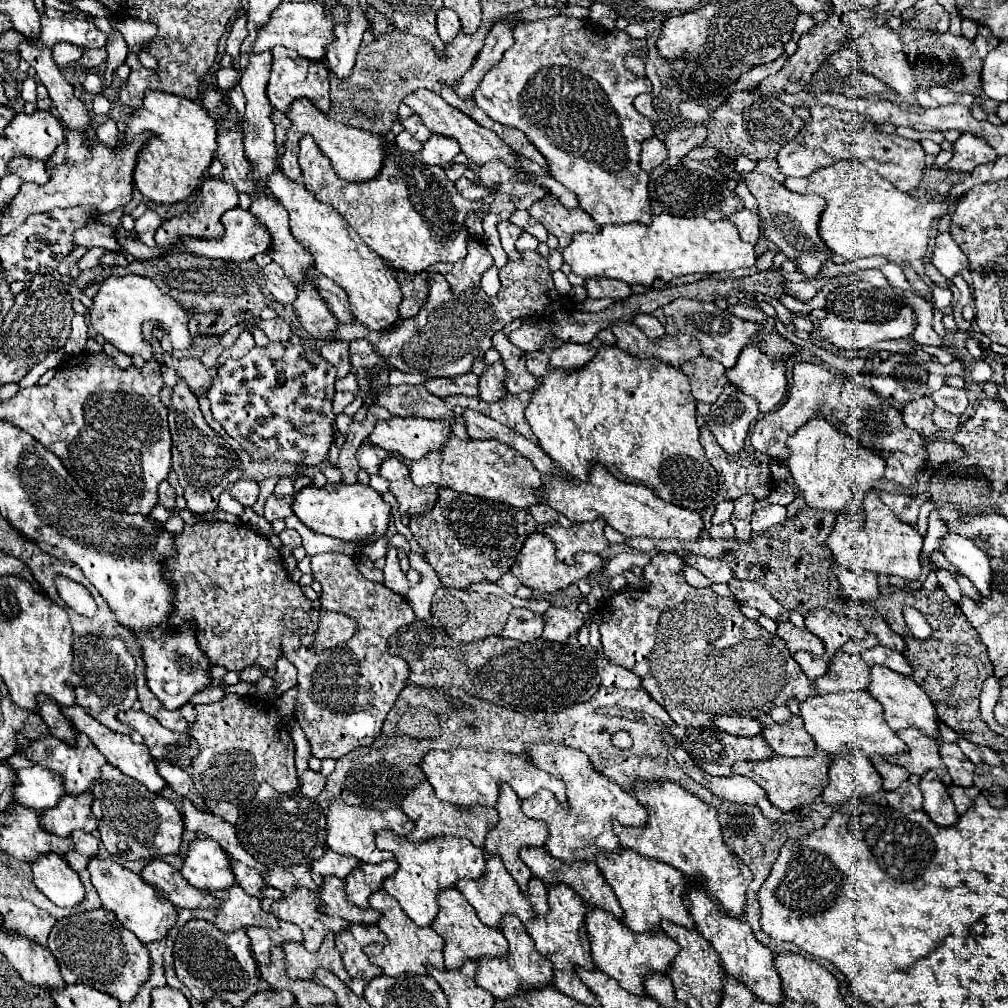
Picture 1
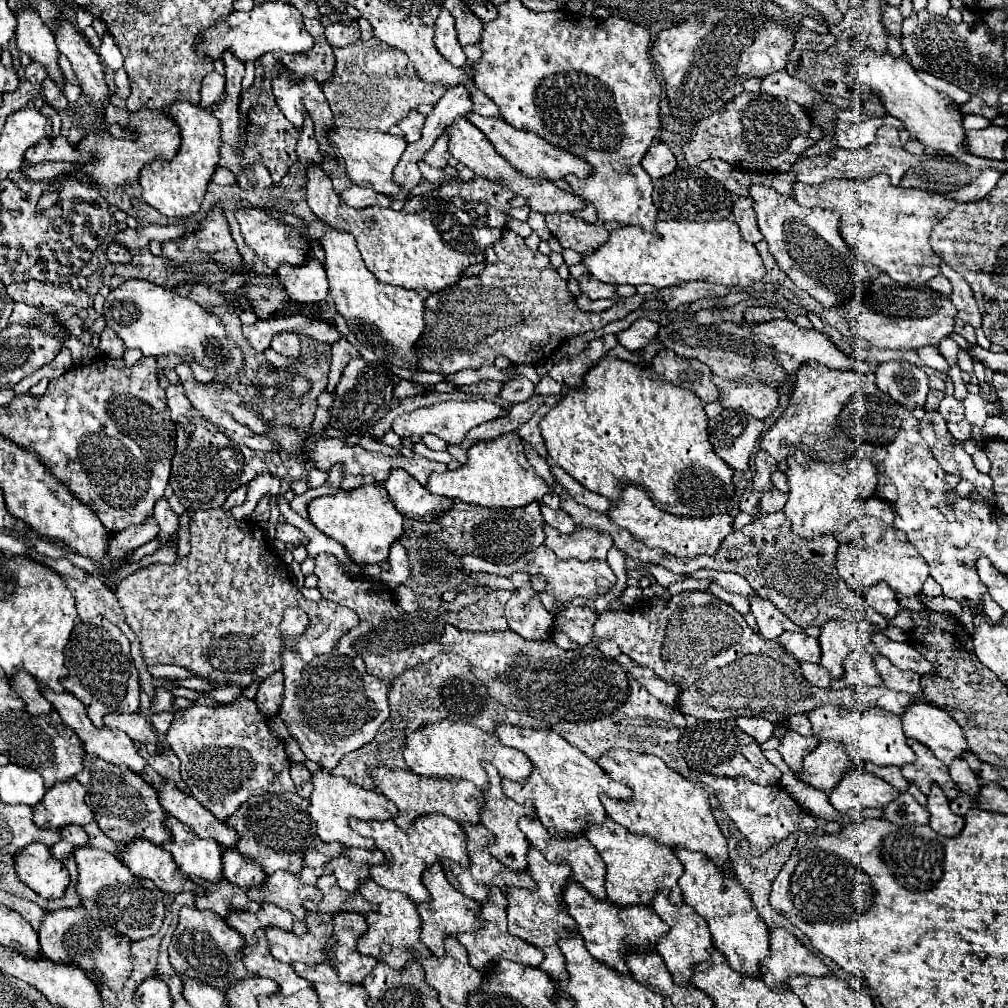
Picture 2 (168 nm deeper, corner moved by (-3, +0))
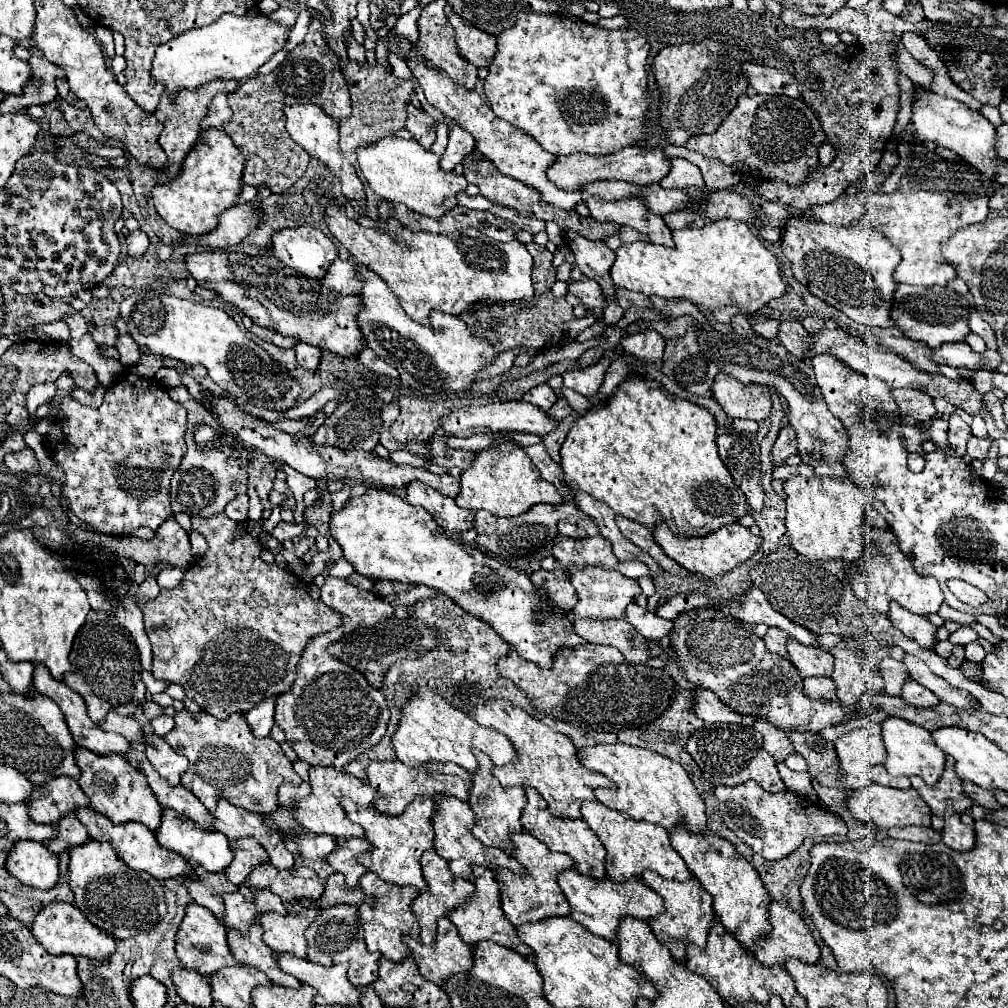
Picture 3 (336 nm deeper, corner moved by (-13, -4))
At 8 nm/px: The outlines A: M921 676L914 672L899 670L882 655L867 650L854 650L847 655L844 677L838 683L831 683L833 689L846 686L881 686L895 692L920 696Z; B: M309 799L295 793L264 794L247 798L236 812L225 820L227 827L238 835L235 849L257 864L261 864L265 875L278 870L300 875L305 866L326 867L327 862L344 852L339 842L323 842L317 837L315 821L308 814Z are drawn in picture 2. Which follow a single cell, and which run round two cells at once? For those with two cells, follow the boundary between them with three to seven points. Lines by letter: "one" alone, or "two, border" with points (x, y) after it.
A: two, border (872, 654), (873, 666), (883, 684)
B: two, border (317, 837), (302, 853), (305, 865)

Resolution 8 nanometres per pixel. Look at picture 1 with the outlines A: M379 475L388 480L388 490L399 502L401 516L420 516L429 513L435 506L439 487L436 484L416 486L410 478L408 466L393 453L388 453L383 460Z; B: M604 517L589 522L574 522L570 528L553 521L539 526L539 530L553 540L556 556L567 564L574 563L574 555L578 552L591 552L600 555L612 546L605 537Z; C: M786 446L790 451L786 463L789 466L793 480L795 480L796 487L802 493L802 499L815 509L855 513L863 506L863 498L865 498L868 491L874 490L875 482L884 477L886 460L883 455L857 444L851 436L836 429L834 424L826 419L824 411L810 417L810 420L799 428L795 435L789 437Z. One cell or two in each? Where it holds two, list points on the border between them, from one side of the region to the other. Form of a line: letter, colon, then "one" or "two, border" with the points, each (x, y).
A: one
B: one
C: one

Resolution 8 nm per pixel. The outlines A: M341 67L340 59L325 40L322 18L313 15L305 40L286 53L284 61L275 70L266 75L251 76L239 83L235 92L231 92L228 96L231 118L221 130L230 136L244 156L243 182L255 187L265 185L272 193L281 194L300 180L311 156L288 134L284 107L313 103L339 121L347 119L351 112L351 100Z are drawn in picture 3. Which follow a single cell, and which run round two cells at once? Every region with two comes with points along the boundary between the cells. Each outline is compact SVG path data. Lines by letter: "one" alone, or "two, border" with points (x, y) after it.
A: one

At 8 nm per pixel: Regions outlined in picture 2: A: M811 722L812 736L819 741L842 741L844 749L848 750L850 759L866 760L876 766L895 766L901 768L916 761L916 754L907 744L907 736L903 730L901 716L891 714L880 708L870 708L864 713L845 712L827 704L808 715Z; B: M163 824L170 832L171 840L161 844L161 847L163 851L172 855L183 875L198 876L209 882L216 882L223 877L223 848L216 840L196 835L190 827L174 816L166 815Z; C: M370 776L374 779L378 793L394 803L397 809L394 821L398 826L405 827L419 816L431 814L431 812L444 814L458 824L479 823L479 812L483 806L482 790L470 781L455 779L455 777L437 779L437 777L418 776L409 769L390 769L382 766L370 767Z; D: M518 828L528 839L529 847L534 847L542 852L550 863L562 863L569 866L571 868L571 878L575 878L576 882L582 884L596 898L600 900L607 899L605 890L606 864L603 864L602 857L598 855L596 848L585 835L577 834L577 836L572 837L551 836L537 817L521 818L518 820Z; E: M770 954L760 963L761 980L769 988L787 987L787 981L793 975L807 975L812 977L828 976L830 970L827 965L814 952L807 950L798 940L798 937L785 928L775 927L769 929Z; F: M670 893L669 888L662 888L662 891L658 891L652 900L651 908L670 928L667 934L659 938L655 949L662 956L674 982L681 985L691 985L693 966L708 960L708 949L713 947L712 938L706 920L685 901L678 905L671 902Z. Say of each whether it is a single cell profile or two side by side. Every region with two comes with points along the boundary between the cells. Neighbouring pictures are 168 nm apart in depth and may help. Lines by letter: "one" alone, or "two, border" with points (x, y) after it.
A: one
B: one
C: one
D: one
E: one
F: one

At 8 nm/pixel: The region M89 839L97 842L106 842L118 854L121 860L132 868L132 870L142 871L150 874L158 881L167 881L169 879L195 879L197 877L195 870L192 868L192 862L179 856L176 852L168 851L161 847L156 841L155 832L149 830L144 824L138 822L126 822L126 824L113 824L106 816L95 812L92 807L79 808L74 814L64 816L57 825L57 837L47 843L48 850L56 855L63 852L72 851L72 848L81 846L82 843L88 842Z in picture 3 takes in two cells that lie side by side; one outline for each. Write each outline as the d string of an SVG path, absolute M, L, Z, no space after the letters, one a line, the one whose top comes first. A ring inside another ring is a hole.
M92 807L79 808L76 810L76 817L81 824L87 828L90 839L97 842L106 842L118 854L121 860L132 868L132 870L142 871L150 874L158 881L167 881L169 879L195 879L197 877L195 870L192 868L192 862L179 856L176 852L168 851L161 847L156 841L155 832L149 830L144 824L138 822L126 822L126 824L113 824L106 816L95 812Z
M76 813L64 816L57 825L57 837L47 843L48 850L56 855L72 851L72 848L88 842L87 828L81 824Z

